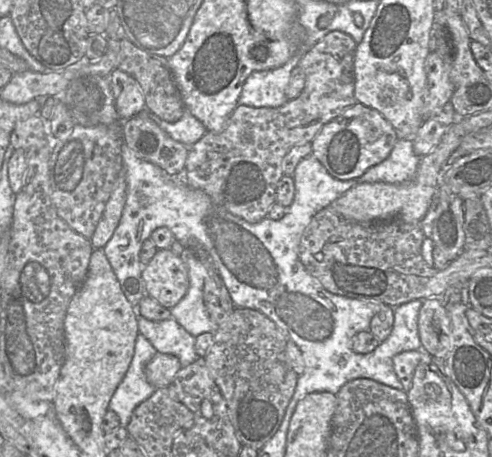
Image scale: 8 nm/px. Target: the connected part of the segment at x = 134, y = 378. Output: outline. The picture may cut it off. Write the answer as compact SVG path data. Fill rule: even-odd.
M139 333L130 366L108 407L108 410L114 411L119 416L120 425L125 428L130 422L134 409L156 390L149 384L145 375L145 367L156 353L157 350L150 341Z

